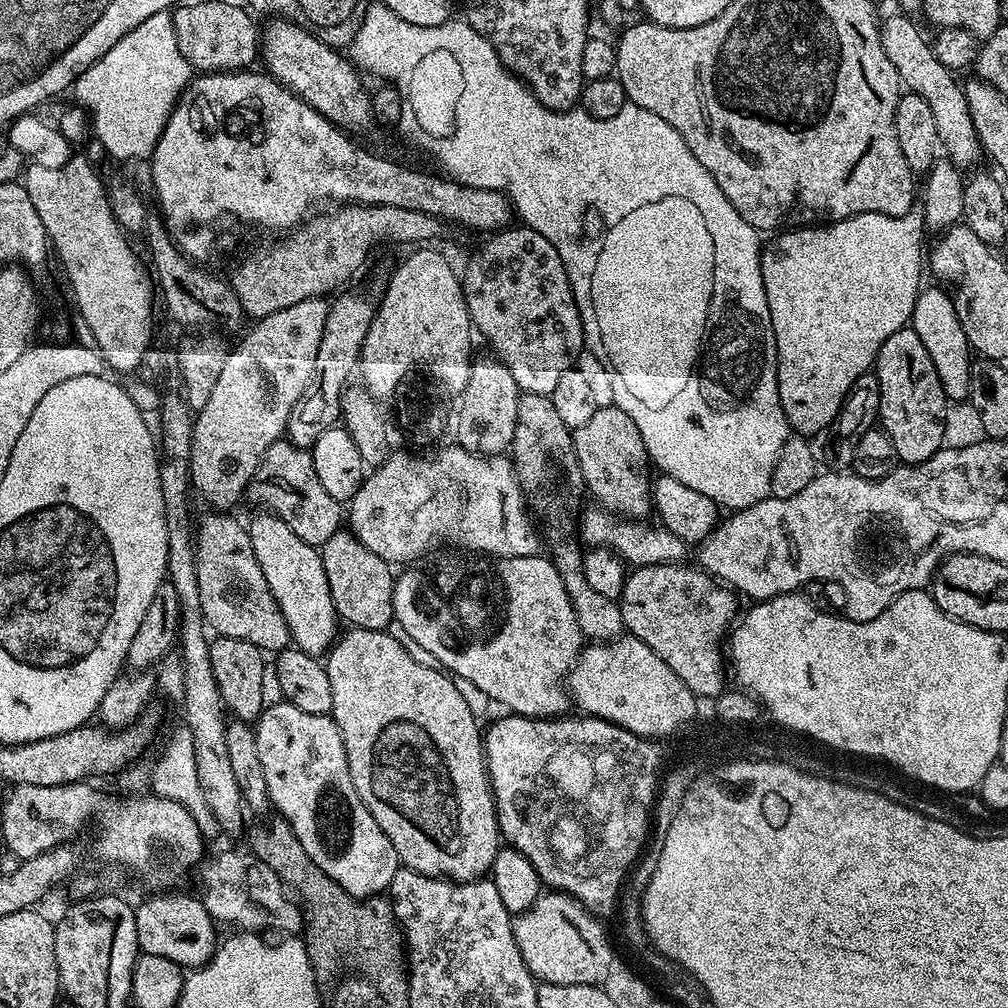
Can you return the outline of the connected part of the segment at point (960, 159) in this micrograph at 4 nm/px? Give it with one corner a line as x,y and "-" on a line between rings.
895,14
888,21
880,24
882,50
886,50
886,58
894,62
894,70
898,70
900,83
908,92
926,98
930,110
934,113
934,122
938,126
938,138
943,155
961,169
968,170
982,159
982,149
977,140
974,122
971,121
970,108
967,105
961,81
942,62
938,62
936,49
931,43
924,41
915,19
904,14

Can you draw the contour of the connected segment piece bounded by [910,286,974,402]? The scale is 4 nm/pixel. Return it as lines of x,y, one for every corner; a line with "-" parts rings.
939,286
931,287
925,287
914,302
910,327
918,334
918,338
922,338
922,346
926,346
926,354
930,354
934,370
938,370
945,396
952,402
964,402
970,394
974,353
966,338
966,330
962,330
962,322
958,322
951,295

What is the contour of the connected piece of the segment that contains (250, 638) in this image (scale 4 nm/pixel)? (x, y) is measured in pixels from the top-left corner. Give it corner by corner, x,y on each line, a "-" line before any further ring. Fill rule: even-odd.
232,514
212,515
216,516
199,517
194,528
198,598
202,598
204,623
216,636
242,638
268,654
280,652
289,647
292,635
274,594
270,594
266,574
254,558
247,527
228,516

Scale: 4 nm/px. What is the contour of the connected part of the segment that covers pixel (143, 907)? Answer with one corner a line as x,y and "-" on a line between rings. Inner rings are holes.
152,894
149,900
135,905
138,946
143,954
158,954
185,970
203,968
218,947
217,921
206,910
203,899
176,894
-
196,899
196,900
195,900

